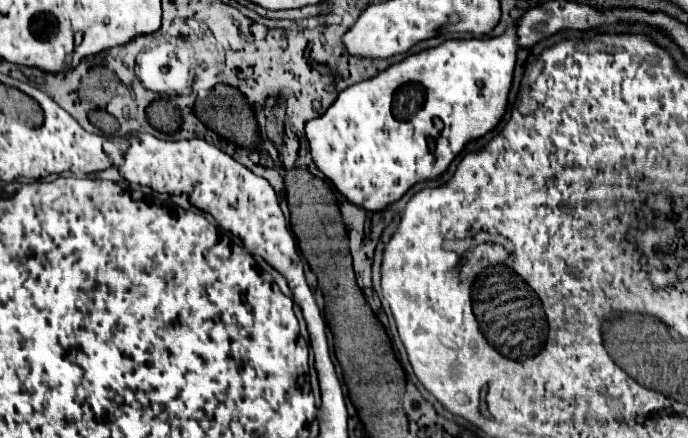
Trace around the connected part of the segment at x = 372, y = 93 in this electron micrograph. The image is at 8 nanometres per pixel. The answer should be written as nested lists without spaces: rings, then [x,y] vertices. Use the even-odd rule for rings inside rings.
[[[515,26],[507,28],[505,34],[497,38],[447,40],[437,48],[407,56],[403,62],[389,66],[371,80],[345,88],[323,116],[305,124],[305,136],[309,140],[315,166],[351,204],[369,212],[383,212],[417,182],[439,178],[453,158],[461,154],[467,142],[485,136],[501,122],[507,110],[517,50]],[[435,118],[443,122],[443,130],[435,134],[433,150],[429,146],[429,134]]]

